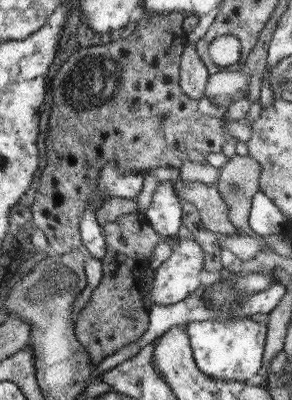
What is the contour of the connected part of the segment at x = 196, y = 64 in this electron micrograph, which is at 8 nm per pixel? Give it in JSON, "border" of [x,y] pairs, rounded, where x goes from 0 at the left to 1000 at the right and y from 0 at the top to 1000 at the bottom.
{"border":[[[637,108],[616,133],[616,218],[630,238],[658,253],[678,253],[699,238],[712,188],[719,183],[685,153],[664,108]]]}

